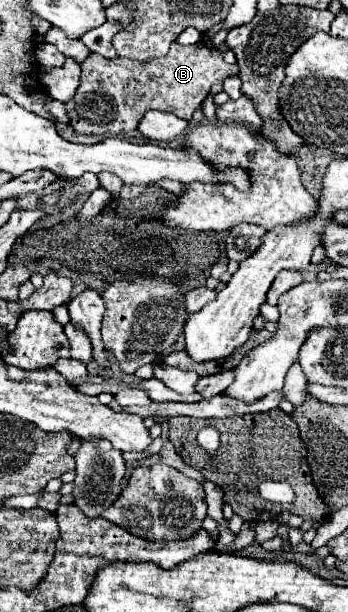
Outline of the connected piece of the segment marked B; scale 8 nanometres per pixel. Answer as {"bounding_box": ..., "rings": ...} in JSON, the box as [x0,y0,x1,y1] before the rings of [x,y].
{"bounding_box":[66,41,238,137],"rings":[[[174,41],[166,57],[146,63],[124,57],[114,57],[108,61],[92,53],[82,63],[82,81],[76,95],[66,103],[66,111],[70,115],[70,125],[78,133],[104,137],[136,129],[140,117],[148,109],[174,113],[176,117],[190,121],[194,109],[208,97],[210,87],[216,81],[224,81],[226,77],[234,77],[238,73],[238,63],[224,63],[222,53],[212,47],[208,49],[206,43],[184,47]]]}

